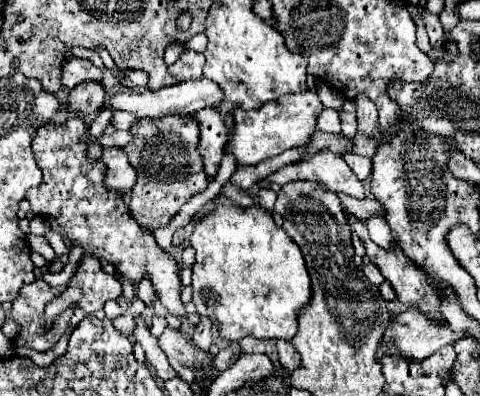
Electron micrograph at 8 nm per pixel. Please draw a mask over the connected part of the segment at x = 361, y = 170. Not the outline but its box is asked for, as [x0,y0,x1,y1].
[343,154,373,180]

